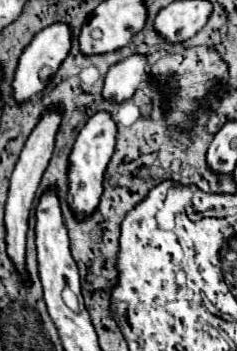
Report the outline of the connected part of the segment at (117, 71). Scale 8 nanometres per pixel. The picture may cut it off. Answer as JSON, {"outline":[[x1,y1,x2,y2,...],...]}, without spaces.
{"outline":[[138,53,112,65,104,83,104,99,118,103,130,99,140,87,140,83,146,79,146,65,148,59]]}

